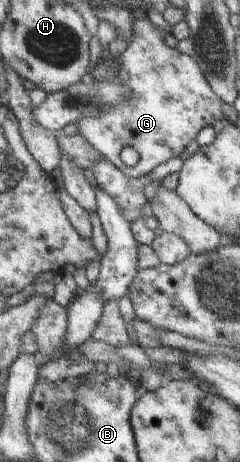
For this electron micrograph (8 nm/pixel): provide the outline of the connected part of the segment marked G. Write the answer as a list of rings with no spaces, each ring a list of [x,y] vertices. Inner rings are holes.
[[[145,17],[135,18],[133,43],[117,57],[108,55],[107,65],[97,64],[93,71],[91,79],[99,83],[121,79],[131,89],[131,99],[109,105],[99,117],[77,121],[78,133],[131,179],[143,177],[157,165],[179,157],[199,130],[223,118],[223,103],[207,85],[197,61],[190,55],[176,54],[176,48],[167,47],[158,35],[158,27],[153,26],[146,24]],[[113,63],[122,63],[122,66],[117,69]],[[126,146],[137,152],[138,161],[133,166],[121,161],[121,151]]]

